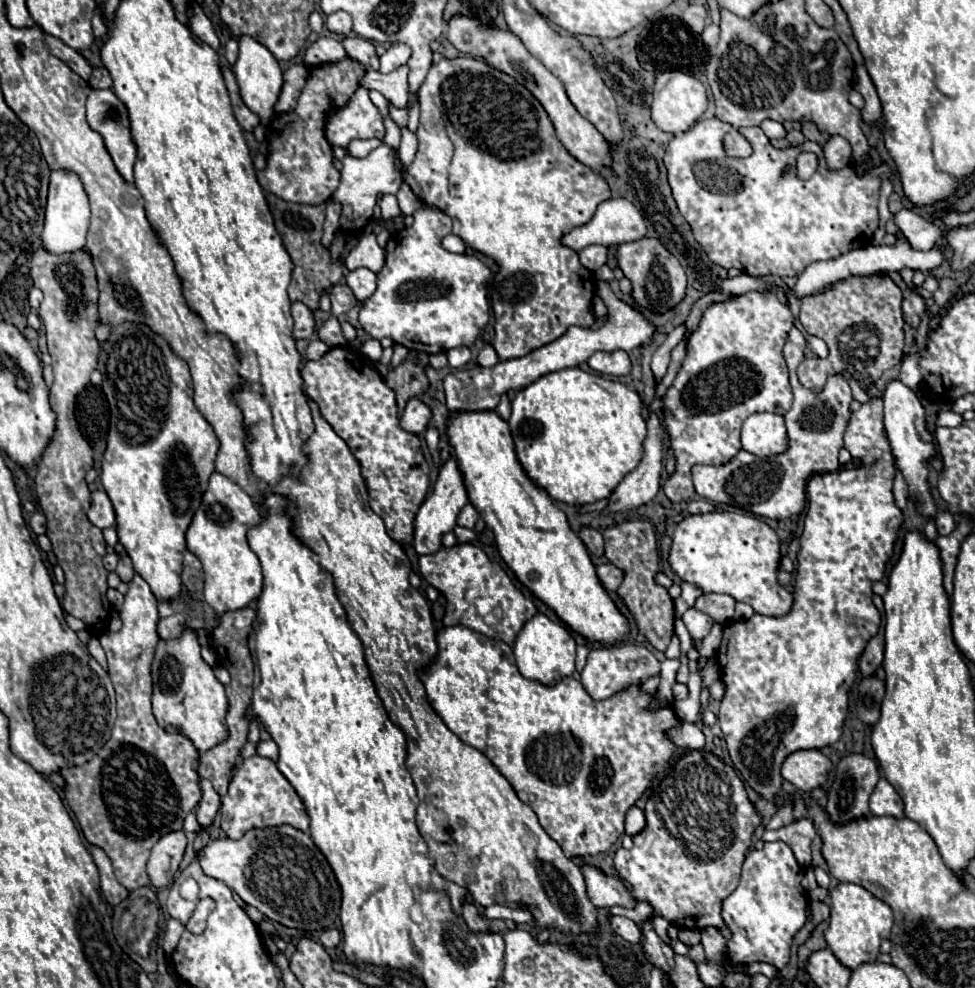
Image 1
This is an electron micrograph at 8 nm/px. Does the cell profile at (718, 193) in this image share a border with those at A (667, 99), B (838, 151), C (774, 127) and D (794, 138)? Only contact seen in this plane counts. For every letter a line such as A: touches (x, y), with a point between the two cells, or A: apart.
A: touches (690, 126)
B: touches (830, 166)
C: touches (764, 133)
D: touches (788, 146)

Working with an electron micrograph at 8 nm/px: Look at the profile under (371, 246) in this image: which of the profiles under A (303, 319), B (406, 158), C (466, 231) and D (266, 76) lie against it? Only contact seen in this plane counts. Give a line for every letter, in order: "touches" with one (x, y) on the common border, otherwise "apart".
A: apart
B: apart
C: apart
D: apart

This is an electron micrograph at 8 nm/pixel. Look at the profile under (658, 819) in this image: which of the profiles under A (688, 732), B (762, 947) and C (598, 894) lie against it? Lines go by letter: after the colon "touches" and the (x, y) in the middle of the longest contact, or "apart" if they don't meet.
A: touches (695, 750)
B: touches (731, 893)
C: touches (628, 888)

